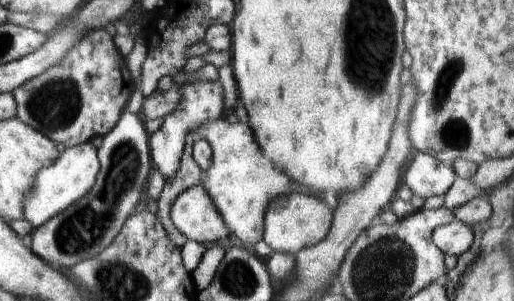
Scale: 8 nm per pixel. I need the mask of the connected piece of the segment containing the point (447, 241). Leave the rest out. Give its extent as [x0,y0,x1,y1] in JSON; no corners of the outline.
[432,218,474,257]

